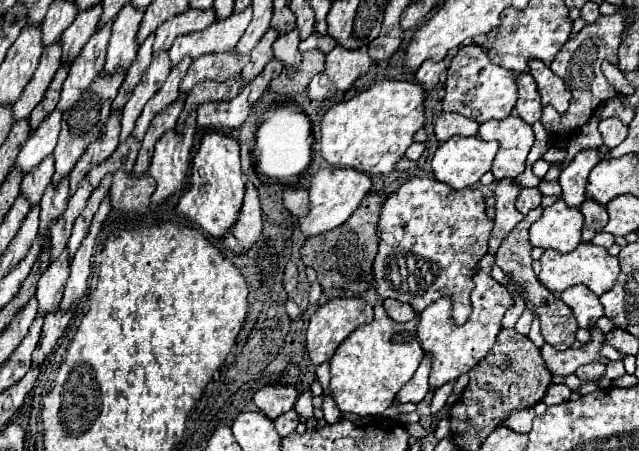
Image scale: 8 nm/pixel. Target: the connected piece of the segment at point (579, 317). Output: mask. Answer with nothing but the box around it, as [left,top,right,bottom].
[560,285,602,329]

